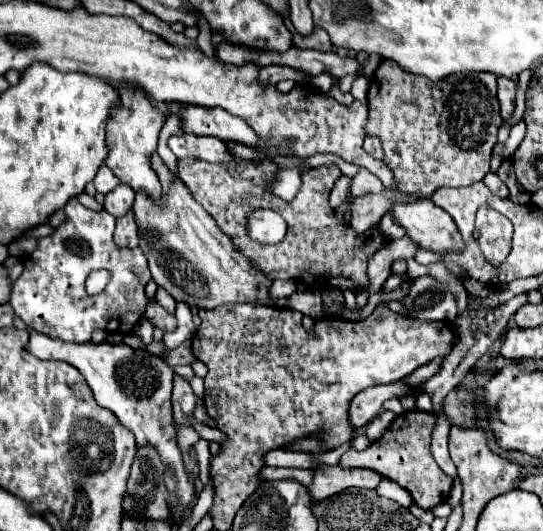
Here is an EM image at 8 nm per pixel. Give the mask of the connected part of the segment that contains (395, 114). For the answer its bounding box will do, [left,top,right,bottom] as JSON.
[366,61,502,197]

